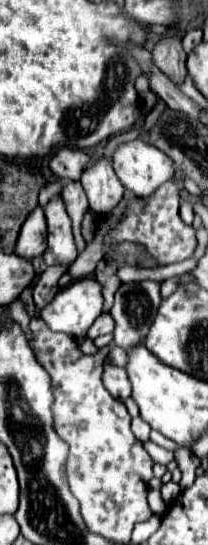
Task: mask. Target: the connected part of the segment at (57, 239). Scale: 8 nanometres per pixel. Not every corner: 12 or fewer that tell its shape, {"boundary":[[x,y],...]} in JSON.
{"boundary":[[48,201],[46,265],[70,265],[74,245],[66,203]]}

